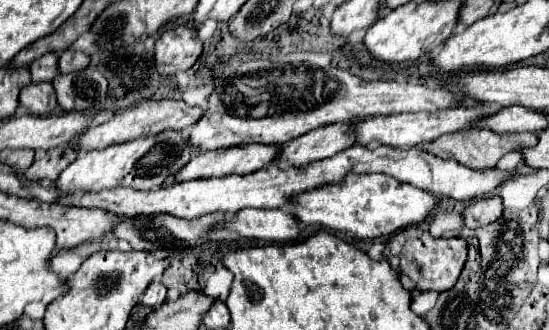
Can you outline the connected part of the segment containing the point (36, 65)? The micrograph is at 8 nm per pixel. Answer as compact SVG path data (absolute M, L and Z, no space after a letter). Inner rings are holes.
M54 52L36 58L30 64L30 74L34 82L52 82L58 74L58 56Z

